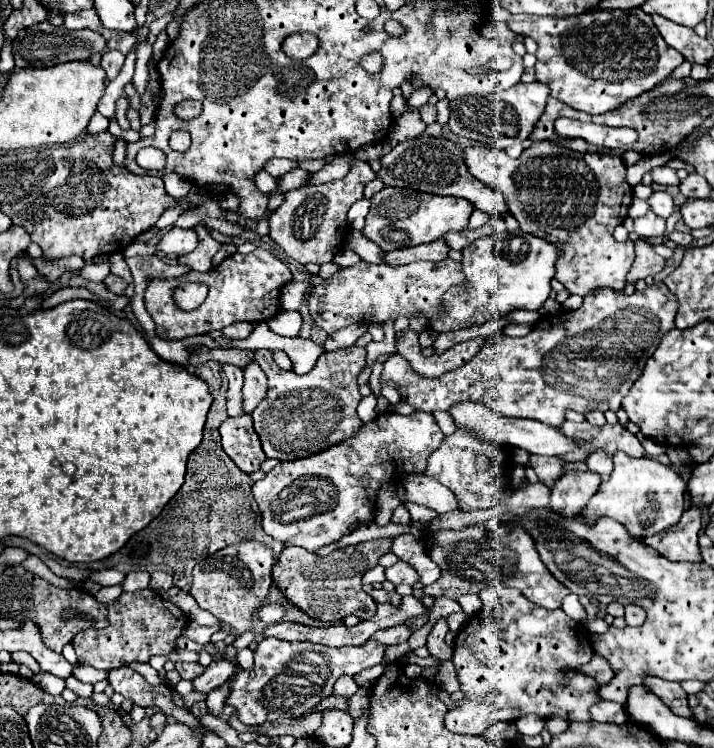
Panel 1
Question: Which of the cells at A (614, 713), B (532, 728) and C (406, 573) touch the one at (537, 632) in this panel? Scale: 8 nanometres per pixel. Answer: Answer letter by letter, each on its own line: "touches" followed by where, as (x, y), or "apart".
A: touches (589, 707)
B: touches (532, 713)
C: apart

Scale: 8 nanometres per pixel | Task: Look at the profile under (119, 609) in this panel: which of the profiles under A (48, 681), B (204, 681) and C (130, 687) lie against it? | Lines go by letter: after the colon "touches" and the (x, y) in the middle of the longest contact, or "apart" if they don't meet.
A: apart
B: apart
C: touches (116, 667)

